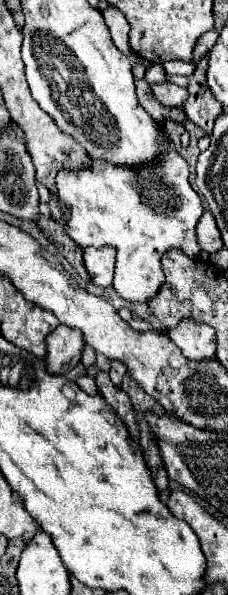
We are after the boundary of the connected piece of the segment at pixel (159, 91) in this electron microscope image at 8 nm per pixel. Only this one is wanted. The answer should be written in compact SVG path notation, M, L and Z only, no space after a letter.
M152 84L150 86L156 100L168 108L182 108L186 100L186 88L180 88L176 84Z

